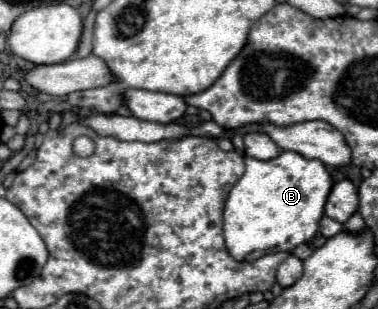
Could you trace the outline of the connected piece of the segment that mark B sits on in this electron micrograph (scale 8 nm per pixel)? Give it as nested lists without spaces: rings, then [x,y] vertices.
[[[283,151],[279,153],[279,157],[269,161],[245,157],[245,165],[247,165],[245,175],[231,187],[229,197],[225,201],[223,231],[229,255],[237,261],[255,261],[267,253],[293,251],[297,245],[309,243],[319,229],[319,219],[325,213],[325,201],[333,185],[327,167],[317,159],[305,159],[293,151]]]

